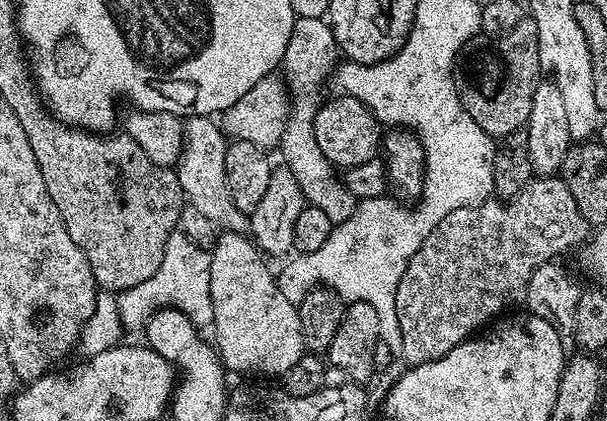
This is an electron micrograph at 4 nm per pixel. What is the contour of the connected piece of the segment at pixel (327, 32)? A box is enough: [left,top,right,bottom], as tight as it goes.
[278,16,358,226]

